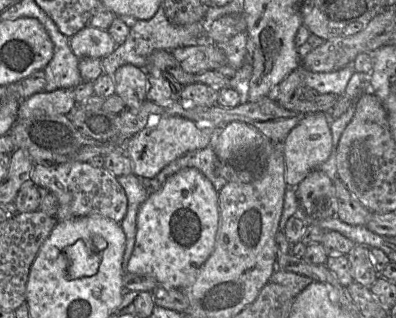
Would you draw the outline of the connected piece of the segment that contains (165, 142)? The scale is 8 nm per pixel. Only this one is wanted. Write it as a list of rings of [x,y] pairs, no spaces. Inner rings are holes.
[[[150,116],[147,126],[127,140],[127,156],[132,161],[132,173],[153,178],[179,156],[212,145],[215,127],[208,121],[192,121],[180,116]]]

